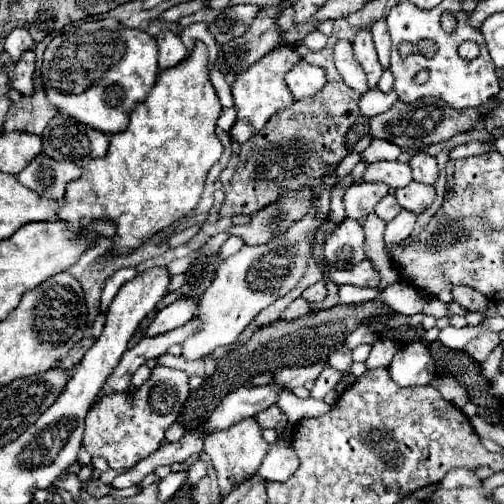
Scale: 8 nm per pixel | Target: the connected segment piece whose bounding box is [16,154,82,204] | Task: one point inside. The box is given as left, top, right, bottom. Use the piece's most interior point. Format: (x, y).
(48, 178)

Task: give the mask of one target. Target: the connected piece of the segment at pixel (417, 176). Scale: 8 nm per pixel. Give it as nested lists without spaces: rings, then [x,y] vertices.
[[[416,152],[412,158],[410,158],[410,168],[412,168],[412,174],[414,174],[414,180],[416,182],[422,182],[422,184],[434,184],[436,178],[438,178],[438,166],[436,166],[436,158],[426,154],[426,152]]]

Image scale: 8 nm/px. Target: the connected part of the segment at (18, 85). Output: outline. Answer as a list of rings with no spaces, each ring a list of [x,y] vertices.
[[[28,50],[22,54],[22,58],[16,62],[14,68],[14,78],[10,80],[10,86],[18,90],[20,94],[30,94],[32,92],[32,74],[34,74],[34,52]]]

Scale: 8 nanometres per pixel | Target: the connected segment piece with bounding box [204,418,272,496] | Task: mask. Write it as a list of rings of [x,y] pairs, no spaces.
[[[254,418],[242,420],[242,424],[234,424],[234,428],[228,428],[226,432],[218,432],[218,436],[210,436],[210,440],[204,440],[204,452],[208,454],[212,466],[218,474],[220,494],[228,496],[236,484],[250,478],[260,468],[260,464],[270,448],[272,448],[272,444],[268,444],[262,438],[262,428],[254,422]]]

